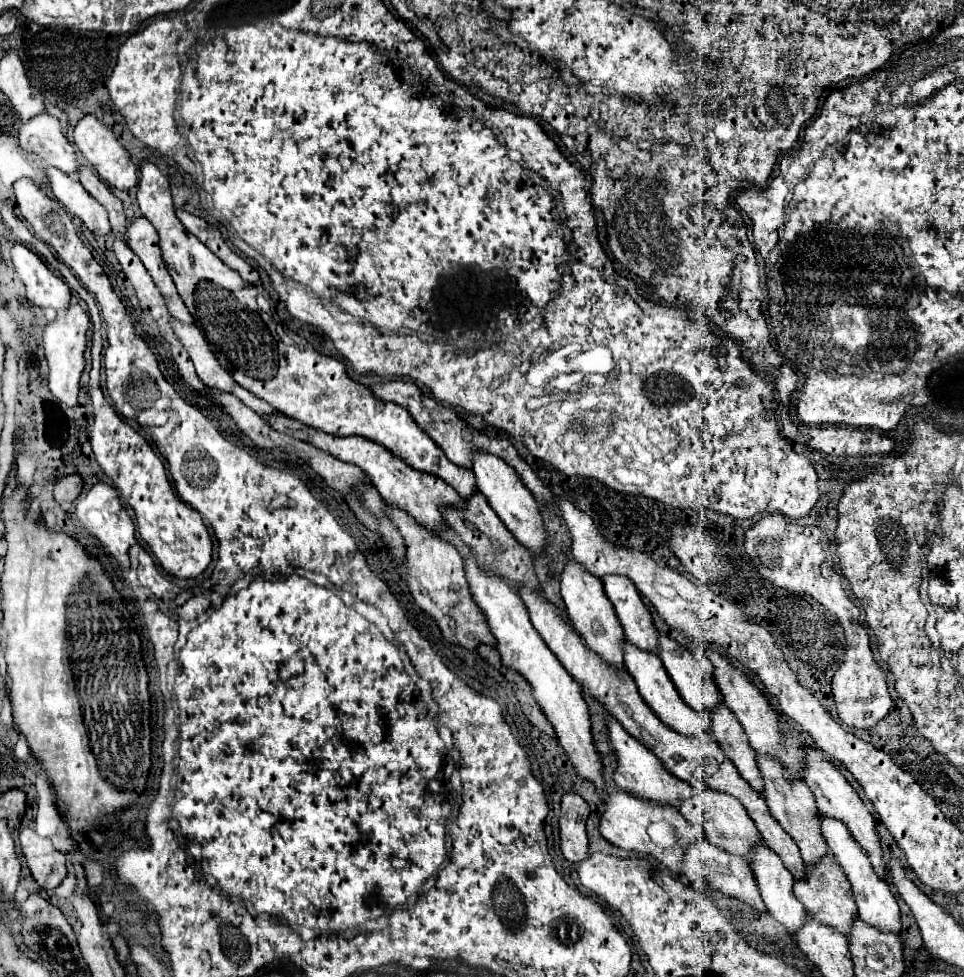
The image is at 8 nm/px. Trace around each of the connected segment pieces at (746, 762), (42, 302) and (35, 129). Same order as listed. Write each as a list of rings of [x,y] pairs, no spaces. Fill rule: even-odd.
[[[718,702],[718,708],[710,712],[712,718],[712,736],[724,750],[724,754],[734,762],[740,776],[758,792],[762,792],[762,776],[756,764],[756,752],[750,748],[742,726],[736,716],[726,708],[724,702]]]
[[[14,244],[10,250],[10,258],[18,278],[26,286],[26,298],[44,308],[54,308],[56,312],[64,312],[70,304],[70,288],[26,246]]]
[[[38,114],[20,126],[20,146],[26,152],[38,154],[46,164],[60,168],[66,174],[76,172],[76,150],[64,136],[58,118]]]

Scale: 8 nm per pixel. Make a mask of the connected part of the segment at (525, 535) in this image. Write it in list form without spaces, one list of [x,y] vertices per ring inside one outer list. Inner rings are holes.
[[[472,452],[472,472],[476,476],[476,488],[486,496],[492,510],[498,514],[498,518],[506,524],[506,528],[514,534],[514,538],[524,544],[532,554],[540,554],[546,548],[546,532],[542,528],[540,510],[532,496],[532,492],[524,486],[516,470],[506,464],[504,460],[498,460],[498,456],[490,452]]]

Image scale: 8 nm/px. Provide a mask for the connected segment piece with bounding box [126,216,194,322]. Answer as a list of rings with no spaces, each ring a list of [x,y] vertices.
[[[132,218],[126,230],[126,238],[128,238],[128,246],[136,252],[136,256],[142,260],[142,264],[146,266],[148,274],[152,276],[156,288],[160,290],[160,294],[166,300],[166,308],[172,316],[176,316],[178,320],[192,320],[190,312],[186,312],[186,306],[182,304],[182,298],[178,296],[174,282],[170,278],[170,274],[166,272],[166,266],[162,264],[162,254],[158,248],[158,234],[156,228],[144,218]]]

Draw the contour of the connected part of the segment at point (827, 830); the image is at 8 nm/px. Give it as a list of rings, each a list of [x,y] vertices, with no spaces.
[[[818,814],[820,824],[822,824],[822,836],[830,848],[830,852],[834,854],[836,862],[842,866],[844,874],[848,876],[850,884],[852,884],[852,892],[854,892],[854,900],[858,904],[858,916],[862,916],[862,920],[866,920],[868,924],[874,924],[882,930],[892,930],[892,932],[900,932],[900,910],[898,904],[888,888],[888,884],[874,872],[870,860],[868,860],[868,852],[864,852],[854,836],[850,834],[850,830],[846,830],[846,824],[842,824],[842,820]]]

